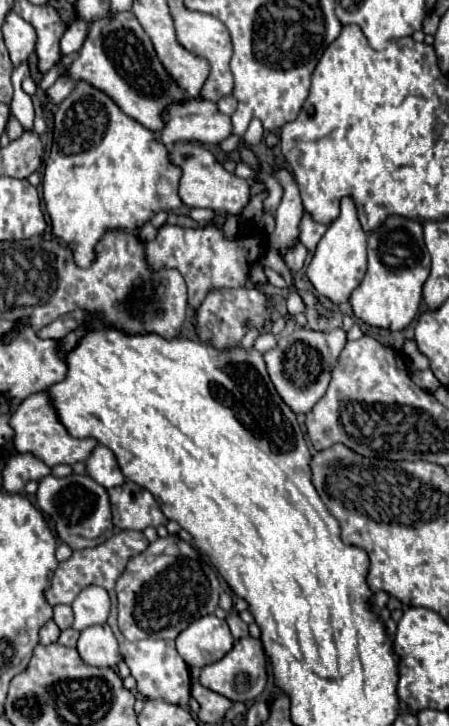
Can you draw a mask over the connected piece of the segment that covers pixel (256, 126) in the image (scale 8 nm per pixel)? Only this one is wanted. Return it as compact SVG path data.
M251 119L251 123L249 123L249 127L247 127L245 135L241 137L241 143L243 143L243 145L247 145L247 147L257 145L257 143L263 139L263 135L265 135L265 131L263 131L261 121L259 119Z

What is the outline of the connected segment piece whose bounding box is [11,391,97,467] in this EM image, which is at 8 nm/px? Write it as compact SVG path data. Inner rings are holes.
M43 391L27 397L19 405L15 415L11 417L11 427L15 429L15 449L19 453L33 453L33 455L37 455L49 467L55 467L59 463L73 465L77 461L85 461L93 453L93 449L97 447L97 439L93 439L93 437L75 439L75 437L71 437L67 433L67 429L63 427L63 423L57 417L57 411L55 411L49 395L43 393Z

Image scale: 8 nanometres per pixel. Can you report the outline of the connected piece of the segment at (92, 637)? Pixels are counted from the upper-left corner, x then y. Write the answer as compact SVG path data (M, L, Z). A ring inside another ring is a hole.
M107 623L83 629L77 641L77 651L81 661L93 667L115 667L121 661L117 639Z

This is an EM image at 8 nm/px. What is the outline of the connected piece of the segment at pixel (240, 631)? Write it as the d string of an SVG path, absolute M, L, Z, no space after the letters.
M231 611L231 613L227 615L227 625L229 625L231 635L233 635L235 639L249 637L249 629L247 629L247 625L241 621L241 617L237 615L237 611Z

